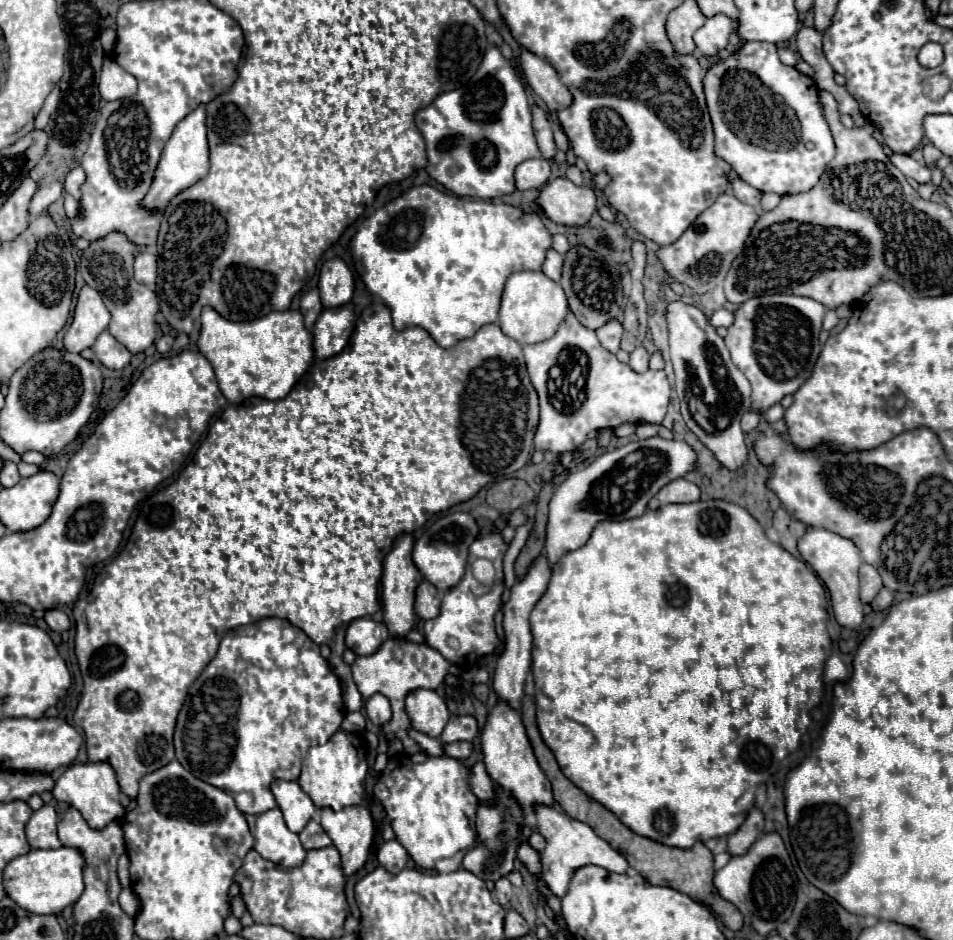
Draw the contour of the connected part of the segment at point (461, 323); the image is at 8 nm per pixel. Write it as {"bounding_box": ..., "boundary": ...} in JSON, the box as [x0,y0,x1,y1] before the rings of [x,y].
{"bounding_box":[350,184,552,348],"boundary":[[[428,184],[416,186],[376,208],[350,240],[356,274],[362,278],[366,290],[390,308],[396,330],[420,326],[428,330],[442,348],[472,338],[484,324],[498,322],[500,296],[508,276],[518,270],[540,270],[550,246],[552,236],[534,210],[504,202],[448,196]]]}

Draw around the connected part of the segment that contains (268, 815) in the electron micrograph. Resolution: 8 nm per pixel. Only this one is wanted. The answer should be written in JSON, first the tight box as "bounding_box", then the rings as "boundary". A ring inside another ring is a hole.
{"bounding_box":[254,808,306,868],"boundary":[[[272,808],[258,816],[254,838],[256,838],[254,850],[264,860],[270,860],[284,868],[294,868],[304,862],[306,850],[300,844],[298,834],[288,830],[282,812],[278,808]]]}

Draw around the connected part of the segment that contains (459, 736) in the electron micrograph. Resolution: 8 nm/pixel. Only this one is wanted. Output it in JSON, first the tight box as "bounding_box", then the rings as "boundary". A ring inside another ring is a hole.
{"bounding_box":[442,716,478,742],"boundary":[[[450,716],[442,732],[442,742],[458,742],[458,740],[474,740],[478,736],[478,724],[474,716]]]}

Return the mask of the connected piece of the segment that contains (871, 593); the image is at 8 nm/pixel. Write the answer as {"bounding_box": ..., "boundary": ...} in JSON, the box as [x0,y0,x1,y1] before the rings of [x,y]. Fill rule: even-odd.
{"bounding_box":[860,564,884,604],"boundary":[[[862,564],[860,566],[860,600],[864,604],[870,604],[882,586],[884,584],[878,570],[870,564]]]}

